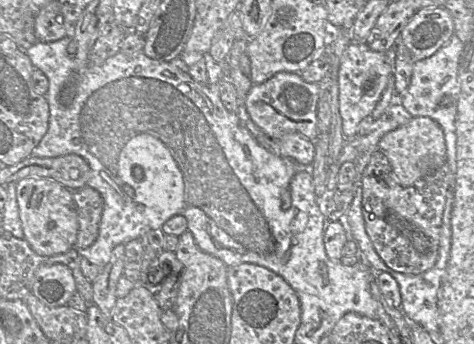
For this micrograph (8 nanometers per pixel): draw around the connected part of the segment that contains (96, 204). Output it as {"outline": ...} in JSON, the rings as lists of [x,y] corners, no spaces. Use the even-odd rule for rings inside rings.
{"outline":[[[91,187],[71,191],[79,224],[75,248],[83,249],[91,246],[98,237],[104,202],[101,194]]]}

